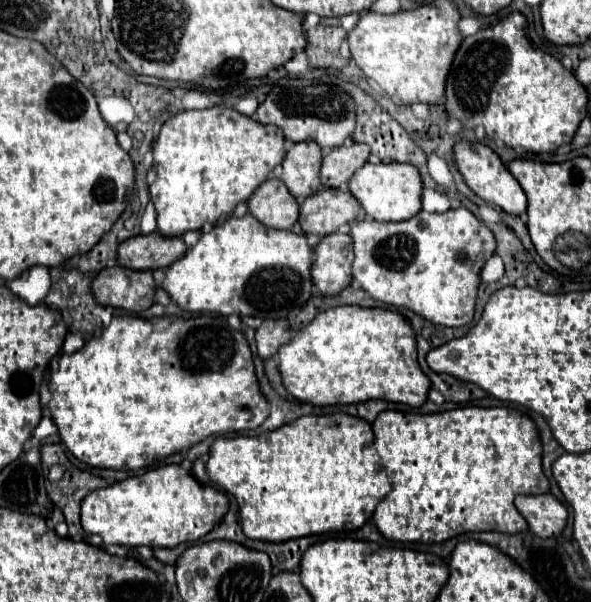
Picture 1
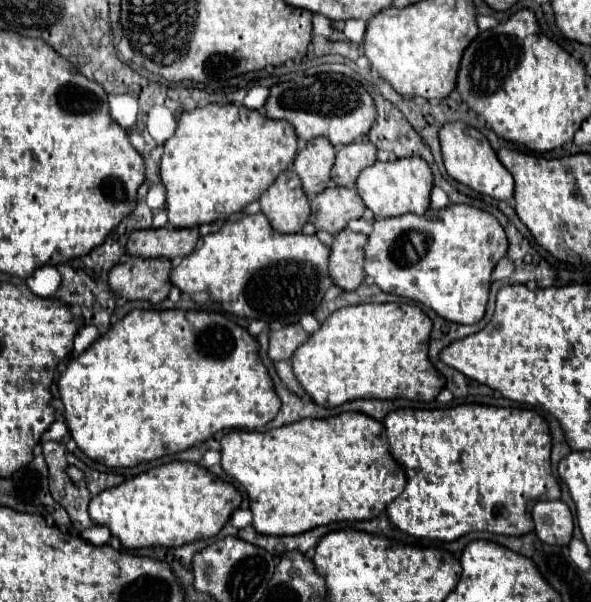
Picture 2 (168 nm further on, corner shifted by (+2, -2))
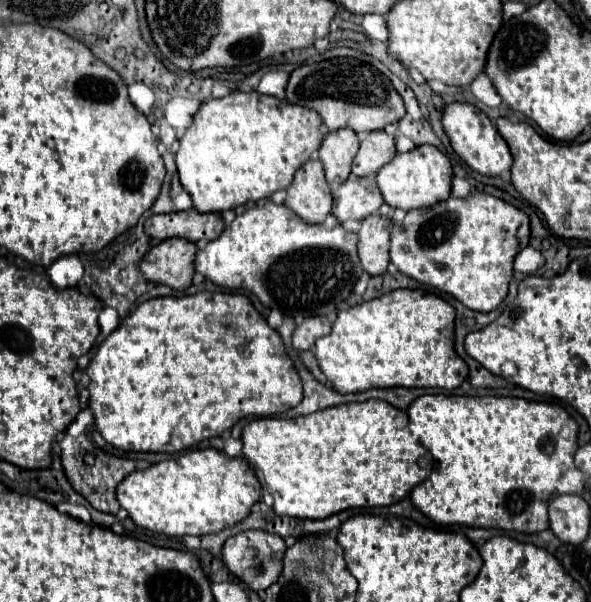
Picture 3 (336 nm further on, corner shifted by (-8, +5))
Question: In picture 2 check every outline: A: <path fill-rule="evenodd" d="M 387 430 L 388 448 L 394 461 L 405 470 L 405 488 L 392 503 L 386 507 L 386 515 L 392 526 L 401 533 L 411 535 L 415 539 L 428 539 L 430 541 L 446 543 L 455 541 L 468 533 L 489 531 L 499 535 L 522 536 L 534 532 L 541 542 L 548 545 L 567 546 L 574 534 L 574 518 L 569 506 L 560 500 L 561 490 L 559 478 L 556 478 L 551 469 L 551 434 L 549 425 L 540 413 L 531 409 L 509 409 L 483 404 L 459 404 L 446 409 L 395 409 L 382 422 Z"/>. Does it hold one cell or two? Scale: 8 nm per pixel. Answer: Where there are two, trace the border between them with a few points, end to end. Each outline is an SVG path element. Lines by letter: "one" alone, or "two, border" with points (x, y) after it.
A: two, border (559, 500), (541, 499), (531, 506), (530, 515), (534, 531)

